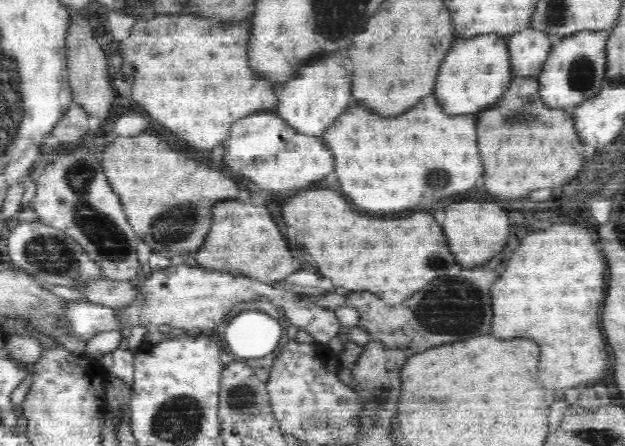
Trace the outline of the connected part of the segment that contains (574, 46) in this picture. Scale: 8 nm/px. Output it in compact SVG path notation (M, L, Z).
M586 30L564 36L558 45L552 46L537 78L538 93L546 106L552 109L572 110L583 101L600 93L607 84L605 47L609 32L609 30Z

